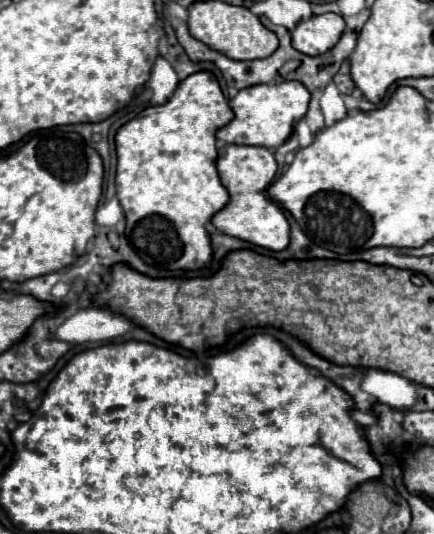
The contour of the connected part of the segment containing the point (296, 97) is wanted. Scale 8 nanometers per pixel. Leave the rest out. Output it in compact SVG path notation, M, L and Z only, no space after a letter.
M280 82L280 84L256 84L240 90L232 100L230 108L234 120L216 132L216 138L226 144L250 144L278 148L292 134L294 126L306 116L310 102L310 92L300 82Z

